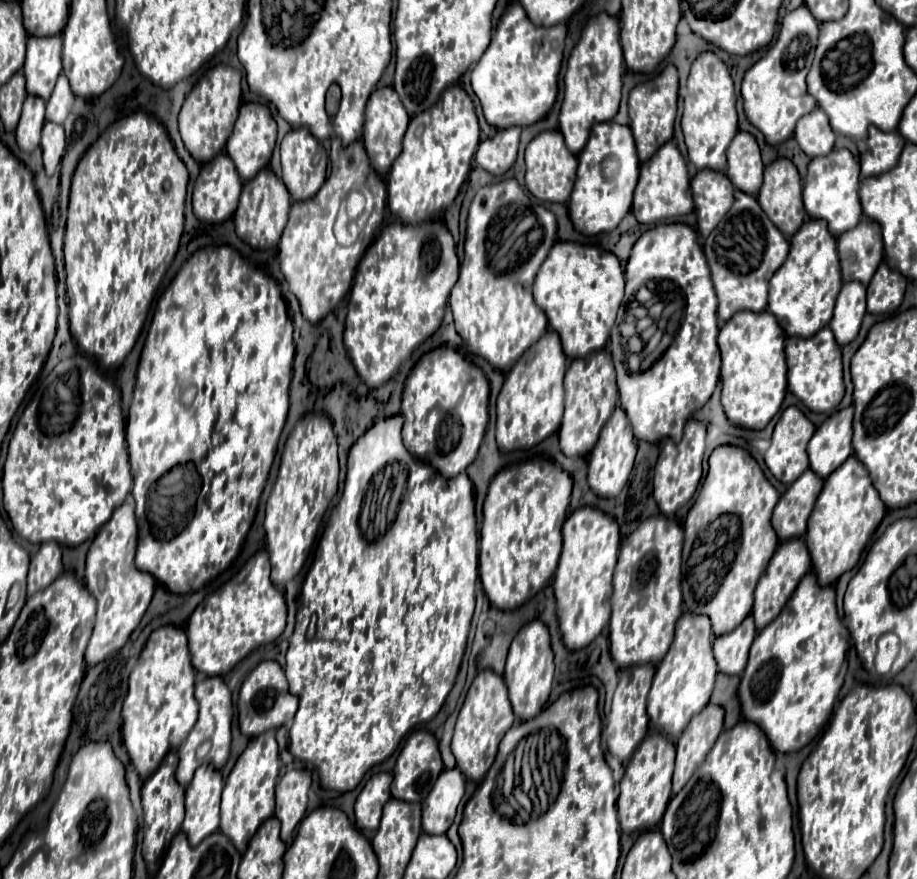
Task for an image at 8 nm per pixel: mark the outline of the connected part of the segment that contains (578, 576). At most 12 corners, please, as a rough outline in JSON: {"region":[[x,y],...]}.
{"region":[[595,507],[563,525],[553,589],[567,649],[609,623],[617,521]]}

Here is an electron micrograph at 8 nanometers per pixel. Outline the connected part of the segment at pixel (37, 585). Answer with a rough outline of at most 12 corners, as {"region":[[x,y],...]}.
{"region":[[43,543],[31,557],[27,595],[45,589],[63,571],[61,547]]}

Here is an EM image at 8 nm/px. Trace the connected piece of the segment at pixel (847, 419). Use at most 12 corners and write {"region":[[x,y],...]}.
{"region":[[853,407],[827,417],[809,441],[823,479],[851,453]]}

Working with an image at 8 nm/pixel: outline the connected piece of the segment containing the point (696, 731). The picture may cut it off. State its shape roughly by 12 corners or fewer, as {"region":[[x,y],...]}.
{"region":[[709,703],[677,741],[673,793],[703,763],[723,727]]}

